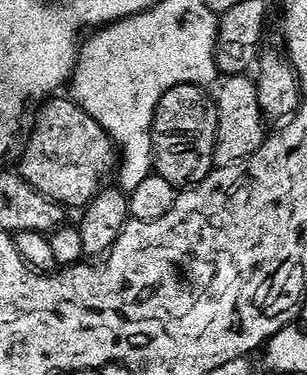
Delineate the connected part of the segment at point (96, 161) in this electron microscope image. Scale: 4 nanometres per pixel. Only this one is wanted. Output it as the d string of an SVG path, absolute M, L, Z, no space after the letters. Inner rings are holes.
M53 95L39 106L40 114L36 117L36 126L32 129L32 138L24 149L24 158L20 161L18 172L30 187L34 187L42 195L59 201L69 210L83 210L105 188L108 176L115 174L118 169L118 150L112 136L78 103L68 95Z

